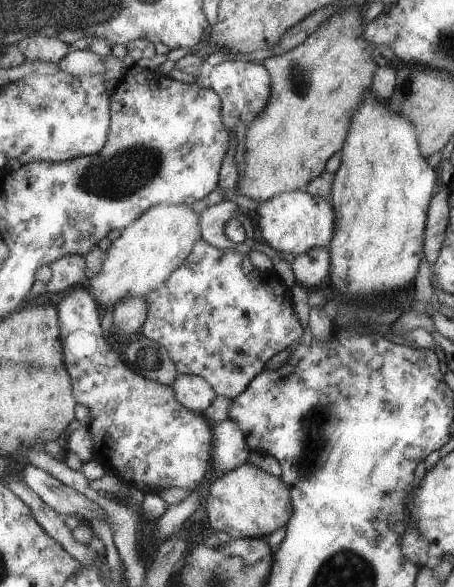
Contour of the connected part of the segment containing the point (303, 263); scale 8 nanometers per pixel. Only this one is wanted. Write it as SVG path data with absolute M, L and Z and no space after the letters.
M315 248L305 256L297 256L291 263L296 284L304 287L307 292L320 290L328 284L331 276L330 248Z

